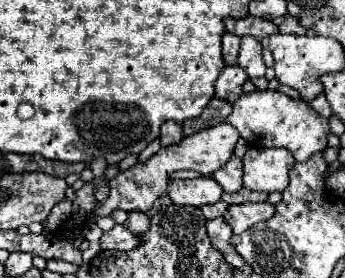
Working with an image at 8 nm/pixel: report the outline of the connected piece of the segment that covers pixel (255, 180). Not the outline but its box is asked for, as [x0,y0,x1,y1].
[243,148,295,192]

